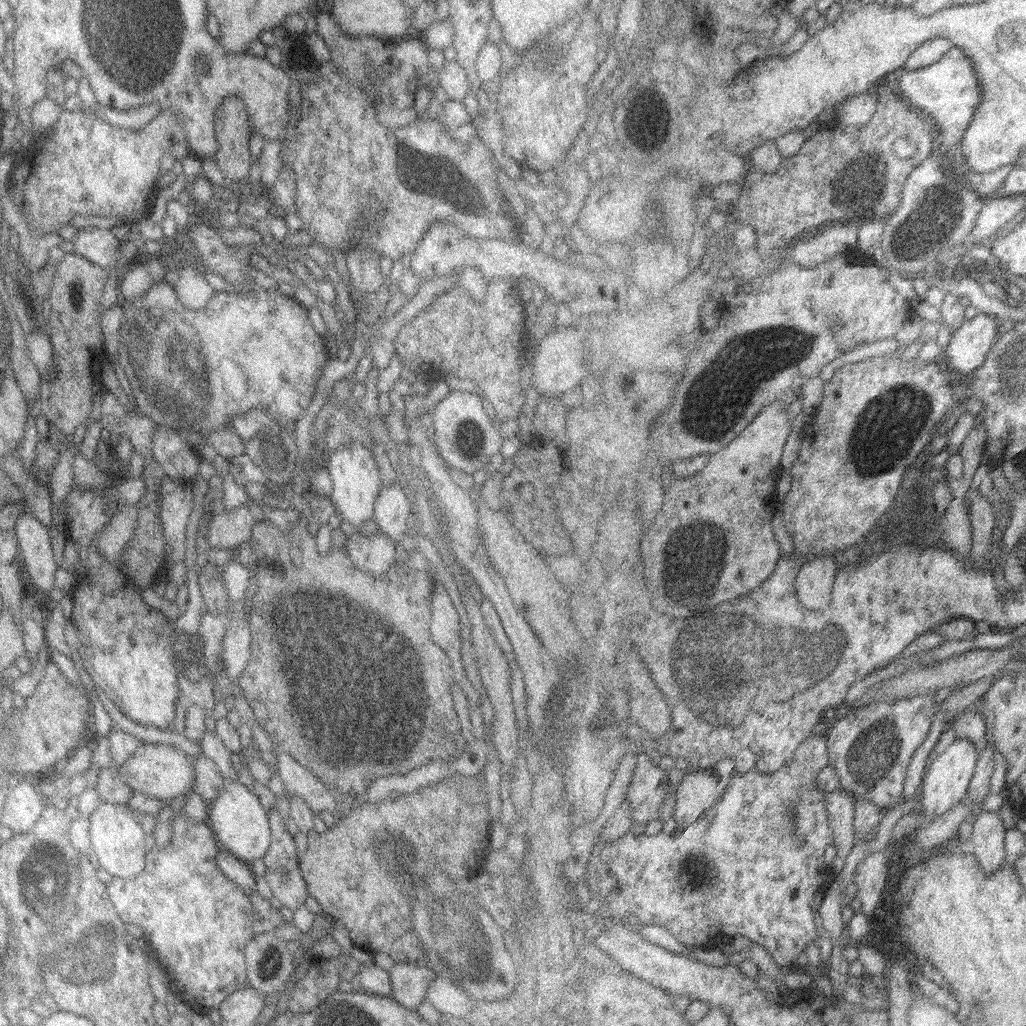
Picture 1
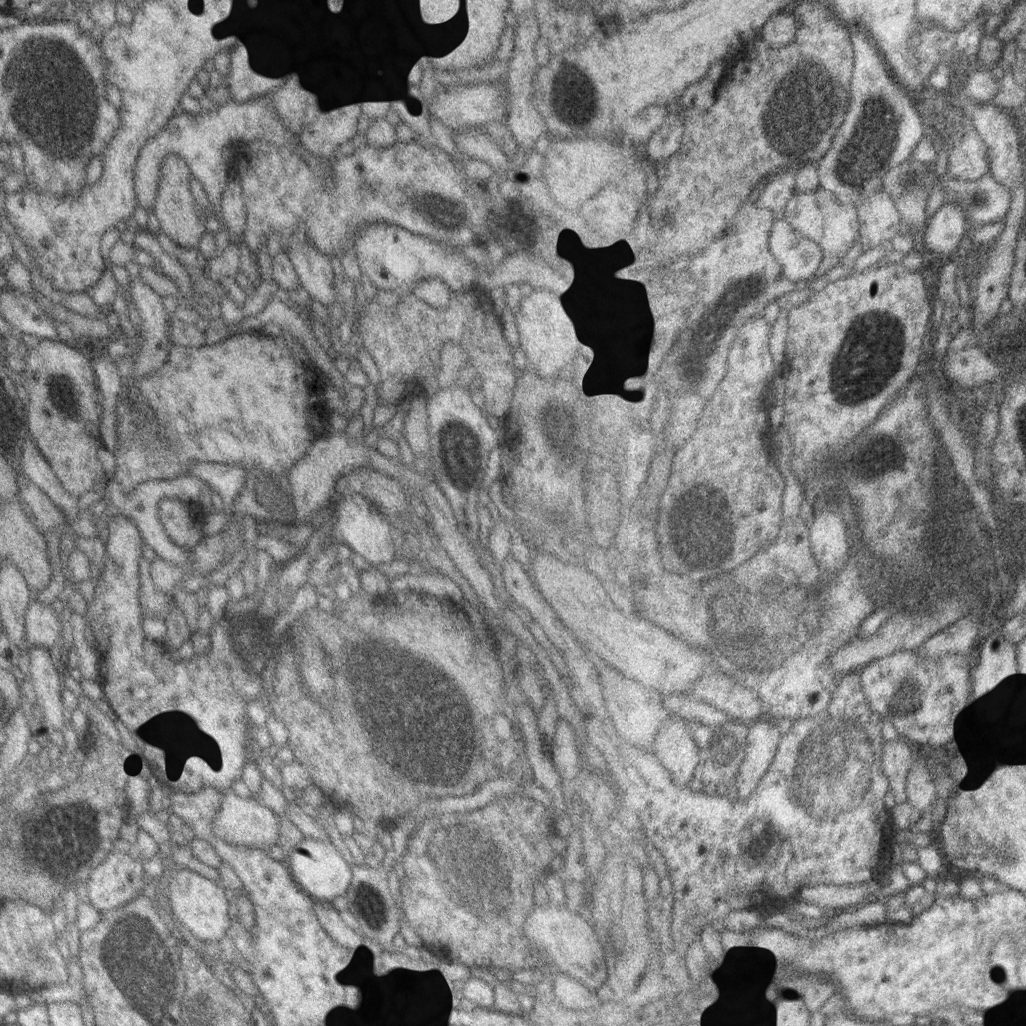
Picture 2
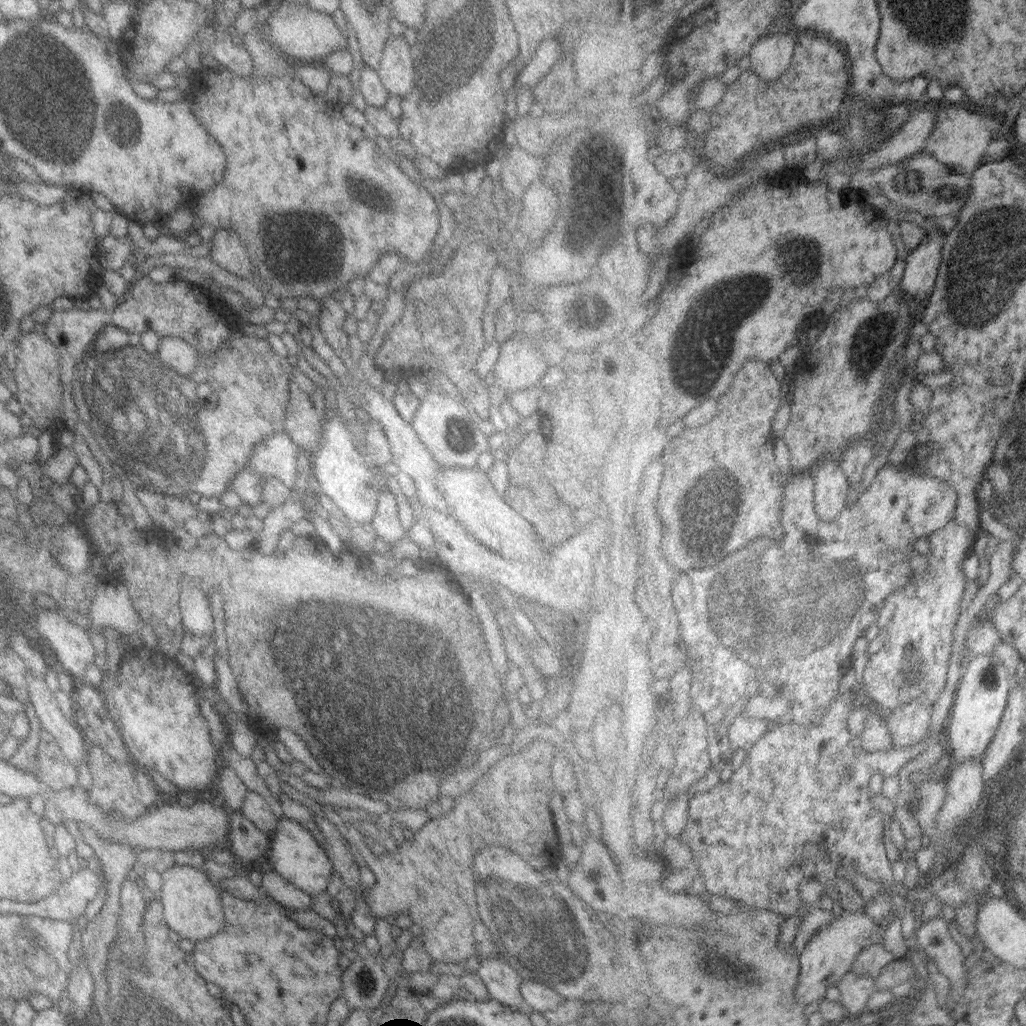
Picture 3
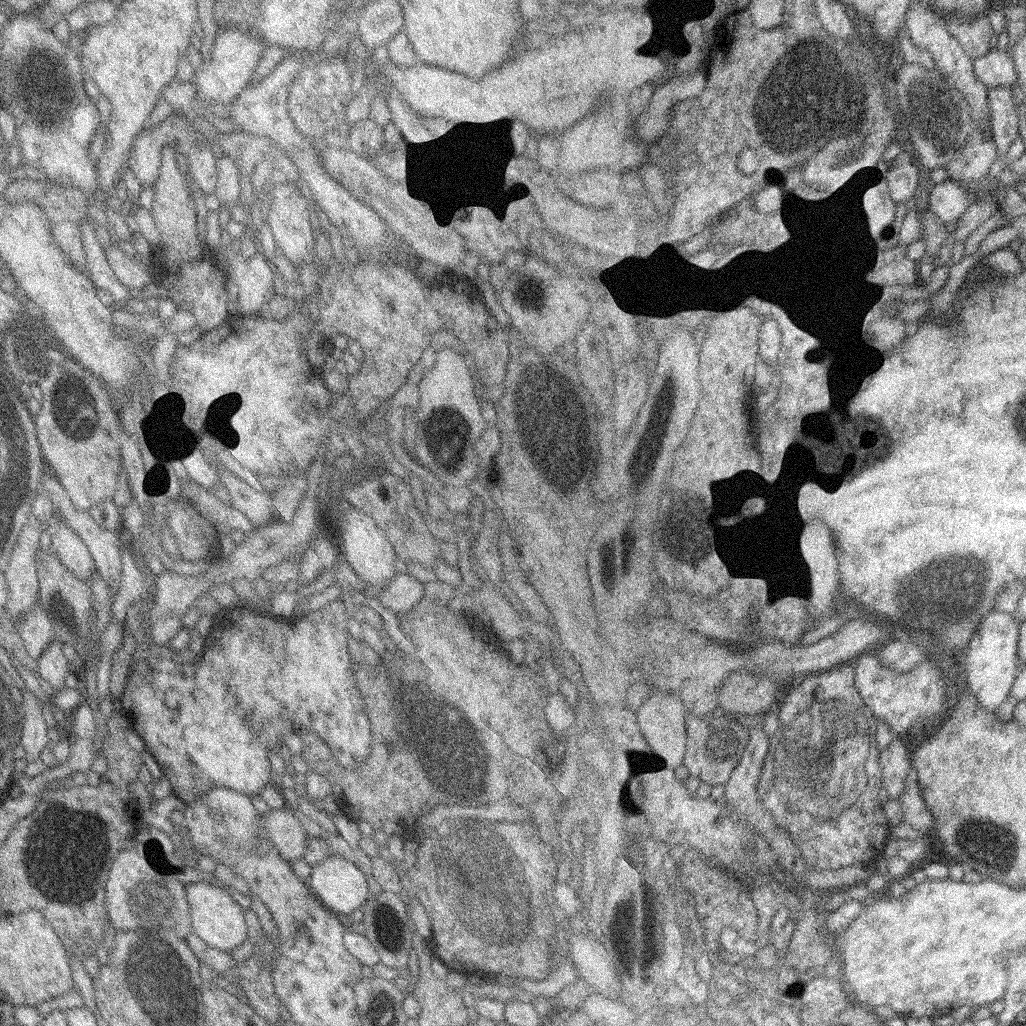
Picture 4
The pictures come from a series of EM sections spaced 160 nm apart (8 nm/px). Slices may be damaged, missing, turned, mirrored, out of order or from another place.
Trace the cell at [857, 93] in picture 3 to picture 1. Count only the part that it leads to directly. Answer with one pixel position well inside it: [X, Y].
[950, 91]

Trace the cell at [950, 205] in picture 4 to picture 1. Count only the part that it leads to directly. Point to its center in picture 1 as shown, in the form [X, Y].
[967, 350]

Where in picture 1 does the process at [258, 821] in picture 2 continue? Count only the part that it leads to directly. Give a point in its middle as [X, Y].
[161, 772]

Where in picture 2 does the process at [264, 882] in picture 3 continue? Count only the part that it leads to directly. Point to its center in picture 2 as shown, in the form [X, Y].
[349, 939]

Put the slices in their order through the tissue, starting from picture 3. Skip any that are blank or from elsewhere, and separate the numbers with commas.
3, 1, 2, 4

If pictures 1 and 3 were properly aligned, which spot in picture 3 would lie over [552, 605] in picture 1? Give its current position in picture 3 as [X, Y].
[574, 588]

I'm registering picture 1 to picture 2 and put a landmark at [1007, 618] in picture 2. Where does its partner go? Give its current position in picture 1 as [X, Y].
[983, 706]

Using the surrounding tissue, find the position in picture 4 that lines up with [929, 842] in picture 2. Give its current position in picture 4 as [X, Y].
[919, 832]

